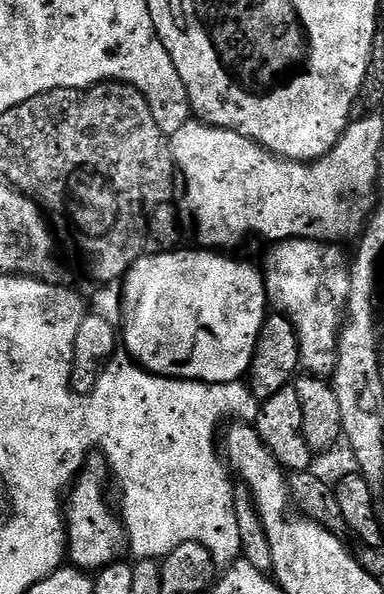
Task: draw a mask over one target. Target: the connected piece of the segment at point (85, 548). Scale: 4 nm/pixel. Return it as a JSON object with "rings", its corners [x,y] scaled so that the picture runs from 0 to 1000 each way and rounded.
{"rings":[[[224,796],[203,805],[201,815],[182,825],[185,845],[177,842],[169,850],[180,944],[198,958],[255,961],[302,943],[305,934],[318,933],[310,929],[318,928],[320,918],[326,924],[326,884],[305,869],[302,859],[297,864],[279,852],[255,800]]]}

